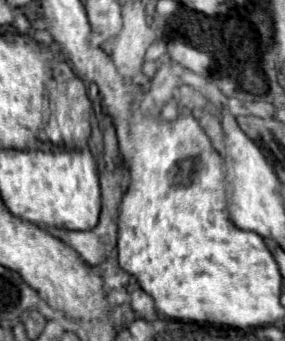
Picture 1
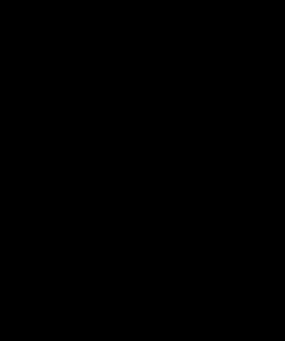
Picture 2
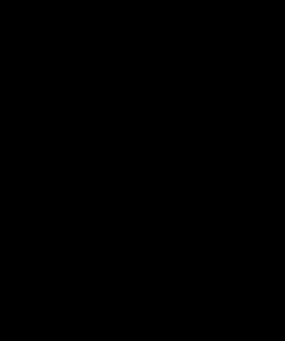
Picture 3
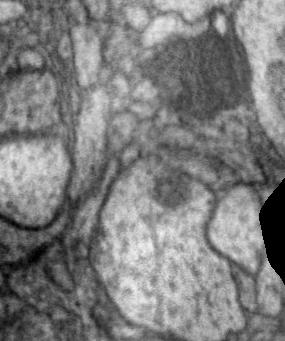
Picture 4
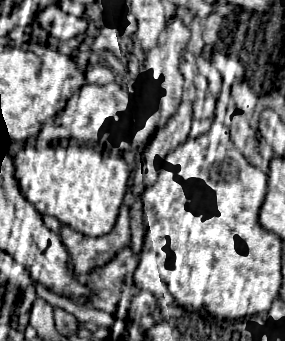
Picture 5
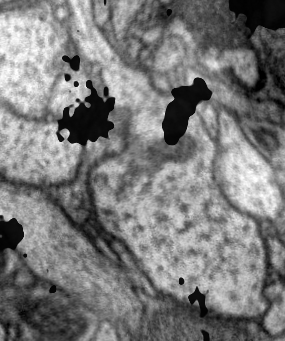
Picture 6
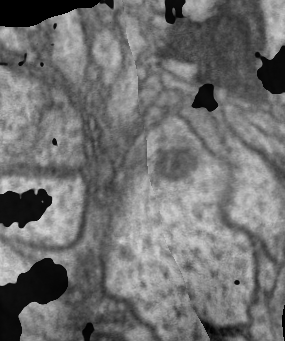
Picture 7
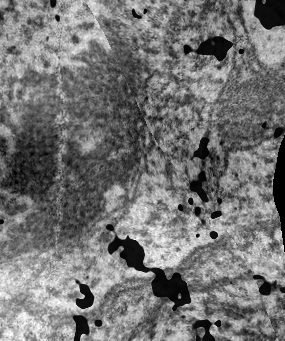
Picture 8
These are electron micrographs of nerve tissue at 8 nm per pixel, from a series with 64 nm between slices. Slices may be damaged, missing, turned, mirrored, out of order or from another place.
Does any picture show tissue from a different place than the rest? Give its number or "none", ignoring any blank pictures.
8

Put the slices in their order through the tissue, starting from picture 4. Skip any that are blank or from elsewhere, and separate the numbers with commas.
4, 5, 7, 1, 6

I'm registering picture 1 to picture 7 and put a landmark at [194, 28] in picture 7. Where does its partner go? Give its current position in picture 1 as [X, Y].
[201, 16]

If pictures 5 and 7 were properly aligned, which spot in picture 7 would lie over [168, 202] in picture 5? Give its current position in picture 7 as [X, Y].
[141, 244]

